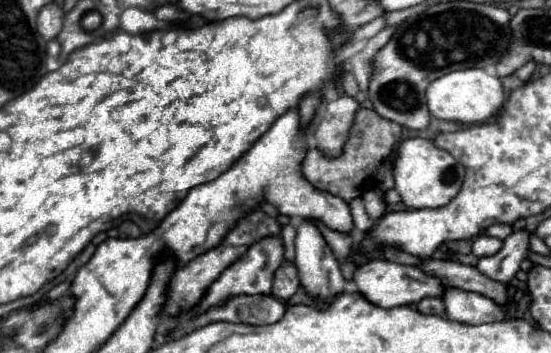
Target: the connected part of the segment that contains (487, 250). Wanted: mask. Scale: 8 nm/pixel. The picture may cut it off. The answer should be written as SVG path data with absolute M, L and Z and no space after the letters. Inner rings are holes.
M477 236L473 242L473 254L475 256L493 256L499 252L503 242L493 236Z

